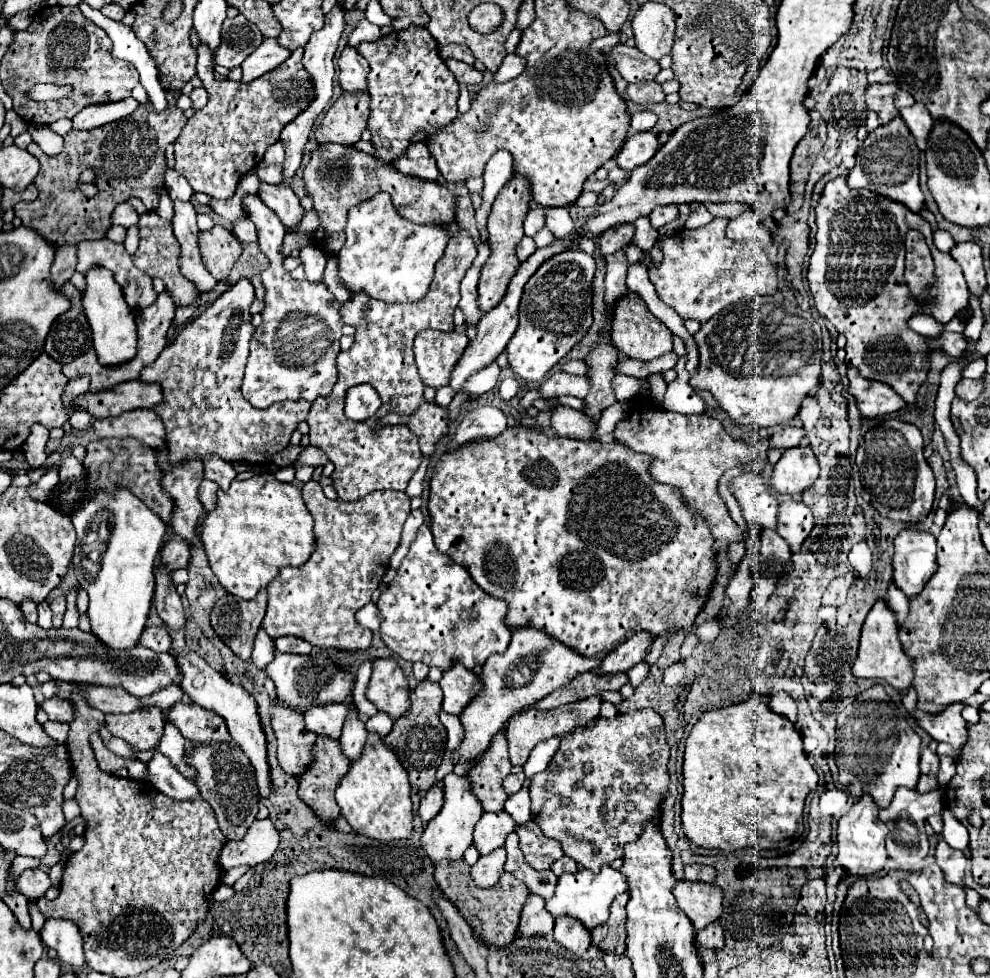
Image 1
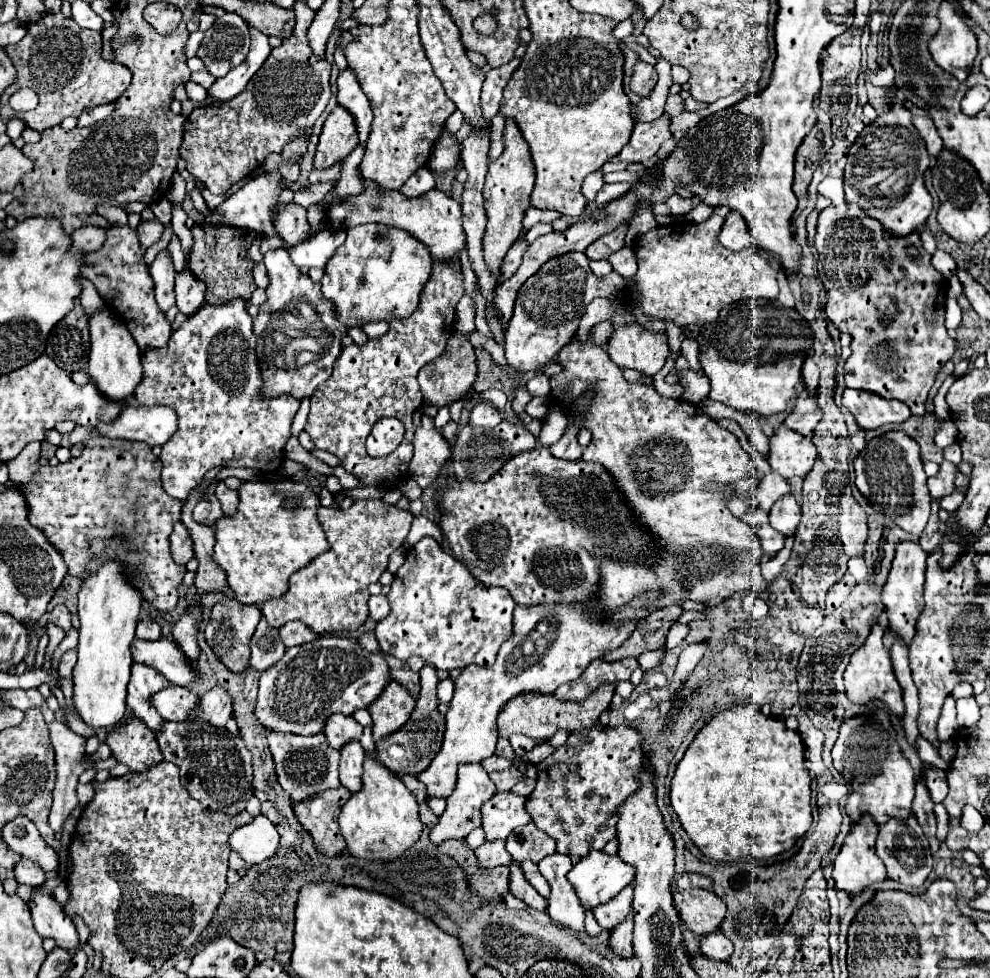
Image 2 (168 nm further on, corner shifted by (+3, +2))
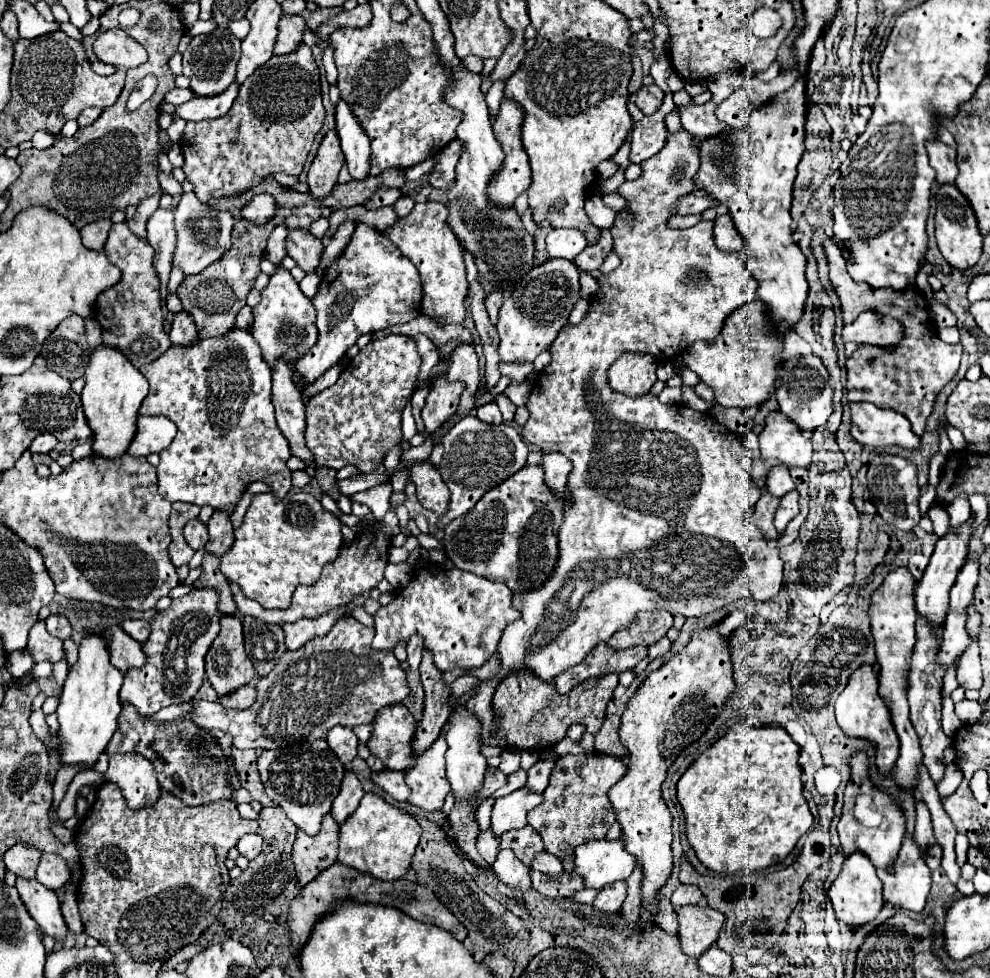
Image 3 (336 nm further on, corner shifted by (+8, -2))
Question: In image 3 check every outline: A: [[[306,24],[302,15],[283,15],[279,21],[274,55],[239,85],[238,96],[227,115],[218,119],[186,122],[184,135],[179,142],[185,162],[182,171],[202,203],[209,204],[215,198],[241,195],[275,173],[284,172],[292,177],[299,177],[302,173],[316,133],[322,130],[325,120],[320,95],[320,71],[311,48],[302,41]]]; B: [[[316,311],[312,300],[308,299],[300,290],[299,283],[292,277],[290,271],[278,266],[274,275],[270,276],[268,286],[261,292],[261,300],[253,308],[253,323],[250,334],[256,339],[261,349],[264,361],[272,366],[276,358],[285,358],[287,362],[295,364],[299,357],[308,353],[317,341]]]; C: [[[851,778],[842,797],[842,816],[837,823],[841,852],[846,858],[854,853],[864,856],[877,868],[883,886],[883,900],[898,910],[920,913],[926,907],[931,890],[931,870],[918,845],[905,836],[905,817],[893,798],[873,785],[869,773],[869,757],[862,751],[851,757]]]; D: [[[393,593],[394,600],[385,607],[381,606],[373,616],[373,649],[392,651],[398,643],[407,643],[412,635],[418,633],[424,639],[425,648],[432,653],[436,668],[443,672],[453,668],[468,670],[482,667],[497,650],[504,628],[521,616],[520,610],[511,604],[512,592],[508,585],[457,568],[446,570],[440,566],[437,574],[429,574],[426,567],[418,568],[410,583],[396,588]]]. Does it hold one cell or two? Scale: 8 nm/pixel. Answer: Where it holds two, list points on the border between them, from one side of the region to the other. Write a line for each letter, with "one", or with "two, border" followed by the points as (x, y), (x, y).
A: two, border (302, 42), (294, 51), (287, 54), (274, 55)
B: one
C: two, border (906, 837), (891, 863), (892, 872), (887, 872), (881, 868), (877, 869)
D: one

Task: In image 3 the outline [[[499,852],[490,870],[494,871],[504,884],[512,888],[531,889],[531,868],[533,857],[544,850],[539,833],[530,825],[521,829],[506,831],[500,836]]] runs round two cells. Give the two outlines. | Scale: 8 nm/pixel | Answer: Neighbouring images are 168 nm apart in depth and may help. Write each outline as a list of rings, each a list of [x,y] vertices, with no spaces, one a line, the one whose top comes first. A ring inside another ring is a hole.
[[[530,825],[521,829],[506,831],[500,836],[499,850],[512,849],[516,858],[520,858],[525,865],[532,864],[536,853],[544,850],[544,844],[539,833]]]
[[[512,849],[499,850],[490,870],[494,871],[504,884],[512,888],[531,889],[531,868],[520,861],[520,858],[516,858]]]

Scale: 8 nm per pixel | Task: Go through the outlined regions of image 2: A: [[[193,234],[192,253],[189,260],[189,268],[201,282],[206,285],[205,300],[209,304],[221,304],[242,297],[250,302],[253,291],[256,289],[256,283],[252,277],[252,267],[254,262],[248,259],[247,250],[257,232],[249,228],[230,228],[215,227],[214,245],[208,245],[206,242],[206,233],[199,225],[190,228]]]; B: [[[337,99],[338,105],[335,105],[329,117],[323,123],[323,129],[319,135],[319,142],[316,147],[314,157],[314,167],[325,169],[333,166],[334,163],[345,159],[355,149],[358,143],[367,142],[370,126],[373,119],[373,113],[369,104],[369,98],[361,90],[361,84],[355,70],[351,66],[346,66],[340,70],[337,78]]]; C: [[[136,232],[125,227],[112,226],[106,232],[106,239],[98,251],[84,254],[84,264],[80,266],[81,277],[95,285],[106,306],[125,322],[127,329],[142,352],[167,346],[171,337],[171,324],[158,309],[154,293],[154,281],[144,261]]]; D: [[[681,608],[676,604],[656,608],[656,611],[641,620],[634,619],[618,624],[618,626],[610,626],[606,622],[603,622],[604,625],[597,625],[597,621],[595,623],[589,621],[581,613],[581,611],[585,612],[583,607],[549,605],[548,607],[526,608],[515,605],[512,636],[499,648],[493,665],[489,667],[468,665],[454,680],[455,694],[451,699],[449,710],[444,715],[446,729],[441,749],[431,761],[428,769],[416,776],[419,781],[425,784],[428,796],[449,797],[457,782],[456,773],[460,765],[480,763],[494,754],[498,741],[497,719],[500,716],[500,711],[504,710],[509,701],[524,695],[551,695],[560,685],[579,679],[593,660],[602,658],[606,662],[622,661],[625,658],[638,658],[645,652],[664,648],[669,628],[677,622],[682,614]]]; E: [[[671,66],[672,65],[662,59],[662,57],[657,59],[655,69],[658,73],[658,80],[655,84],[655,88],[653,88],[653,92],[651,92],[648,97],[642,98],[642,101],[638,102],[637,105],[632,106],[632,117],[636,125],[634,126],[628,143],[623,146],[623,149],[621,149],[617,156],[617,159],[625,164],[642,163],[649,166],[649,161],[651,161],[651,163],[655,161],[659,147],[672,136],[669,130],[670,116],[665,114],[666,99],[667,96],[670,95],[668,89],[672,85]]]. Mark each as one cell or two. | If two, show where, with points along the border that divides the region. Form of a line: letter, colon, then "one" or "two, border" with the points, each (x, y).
A: one
B: two, border (338, 104), (341, 104), (352, 115), (360, 141)
C: one
D: two, border (639, 620), (629, 636), (619, 646), (609, 650), (602, 657)
E: two, border (664, 114), (662, 113), (649, 122), (642, 121), (636, 124)

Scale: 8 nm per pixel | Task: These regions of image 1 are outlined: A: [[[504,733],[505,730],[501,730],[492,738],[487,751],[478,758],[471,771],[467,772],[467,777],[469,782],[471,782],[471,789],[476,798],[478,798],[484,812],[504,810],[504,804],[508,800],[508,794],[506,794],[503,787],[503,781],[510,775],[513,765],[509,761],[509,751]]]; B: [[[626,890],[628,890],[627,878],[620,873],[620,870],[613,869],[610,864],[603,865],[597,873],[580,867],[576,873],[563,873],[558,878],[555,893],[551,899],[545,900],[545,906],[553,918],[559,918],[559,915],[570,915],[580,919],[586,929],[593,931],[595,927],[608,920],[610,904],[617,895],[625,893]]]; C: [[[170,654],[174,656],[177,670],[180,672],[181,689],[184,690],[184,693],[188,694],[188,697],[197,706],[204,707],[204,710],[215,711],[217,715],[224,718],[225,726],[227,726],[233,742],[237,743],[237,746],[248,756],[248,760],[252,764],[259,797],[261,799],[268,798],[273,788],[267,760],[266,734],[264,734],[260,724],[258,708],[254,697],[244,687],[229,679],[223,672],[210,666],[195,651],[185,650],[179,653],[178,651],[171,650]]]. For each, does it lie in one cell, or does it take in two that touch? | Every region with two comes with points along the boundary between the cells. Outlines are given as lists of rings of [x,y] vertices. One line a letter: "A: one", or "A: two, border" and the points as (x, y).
A: one
B: one
C: one

